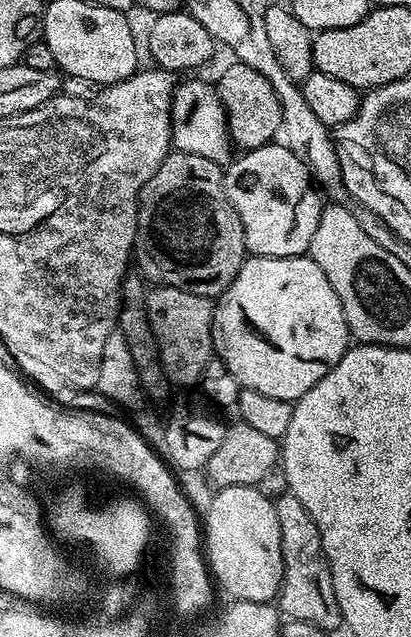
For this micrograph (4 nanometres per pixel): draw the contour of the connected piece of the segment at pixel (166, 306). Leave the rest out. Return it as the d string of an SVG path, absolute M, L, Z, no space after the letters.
M155 285L147 295L147 314L167 376L176 386L194 386L205 371L205 363L213 356L211 324L215 314L212 298L193 295L177 287Z

